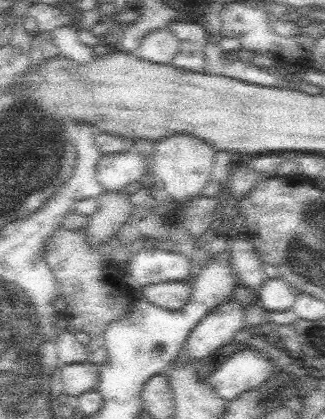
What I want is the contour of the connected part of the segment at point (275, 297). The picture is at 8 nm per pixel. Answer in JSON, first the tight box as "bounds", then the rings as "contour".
{"bounds":[256,278,300,312],"contour":[[[274,278],[274,280],[266,280],[262,284],[262,290],[256,292],[258,302],[264,310],[272,312],[288,312],[290,308],[294,308],[296,298],[300,296],[300,292],[290,286],[286,280],[282,278]]]}

